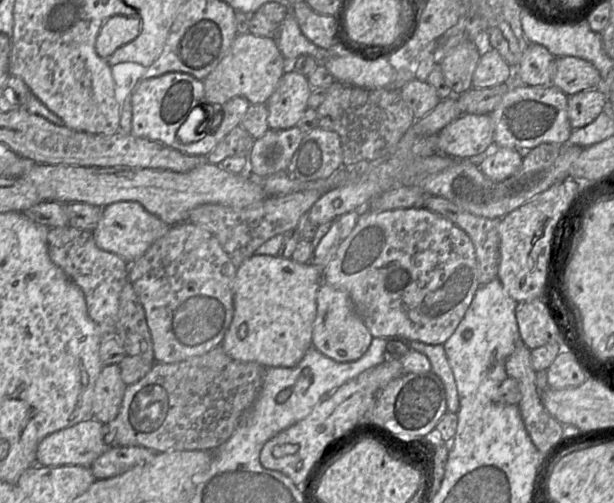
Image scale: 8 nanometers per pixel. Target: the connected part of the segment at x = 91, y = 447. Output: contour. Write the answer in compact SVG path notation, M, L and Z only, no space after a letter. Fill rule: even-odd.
M89 419L45 437L38 445L38 466L80 465L90 467L111 445L105 441L106 424Z

